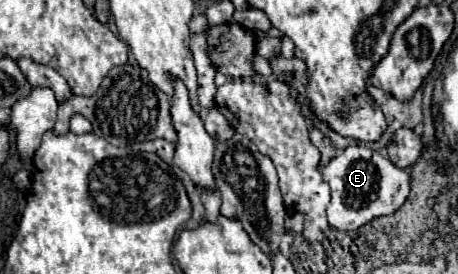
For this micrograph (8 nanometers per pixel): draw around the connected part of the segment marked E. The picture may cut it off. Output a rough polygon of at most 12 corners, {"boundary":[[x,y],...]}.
{"boundary":[[362,145],[324,169],[330,227],[352,231],[410,197],[410,171]]}

